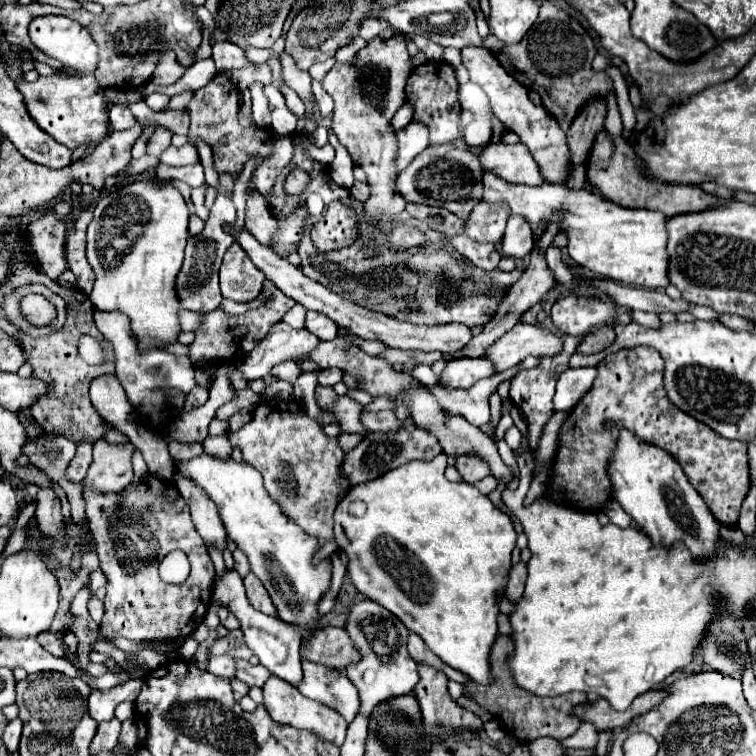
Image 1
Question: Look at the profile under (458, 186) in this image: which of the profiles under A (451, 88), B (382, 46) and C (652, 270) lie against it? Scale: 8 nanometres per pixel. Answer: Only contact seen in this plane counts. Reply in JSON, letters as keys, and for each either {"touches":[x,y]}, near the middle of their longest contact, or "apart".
{"A":{"touches":[444,144]},"B":{"touches":[396,190]},"C":{"touches":[481,187]}}

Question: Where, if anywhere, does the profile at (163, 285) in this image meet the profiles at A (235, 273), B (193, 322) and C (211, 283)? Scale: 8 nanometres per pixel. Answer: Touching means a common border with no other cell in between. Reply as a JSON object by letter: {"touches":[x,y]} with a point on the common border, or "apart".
{"A":"apart","B":{"touches":[178,320]},"C":{"touches":[178,272]}}

